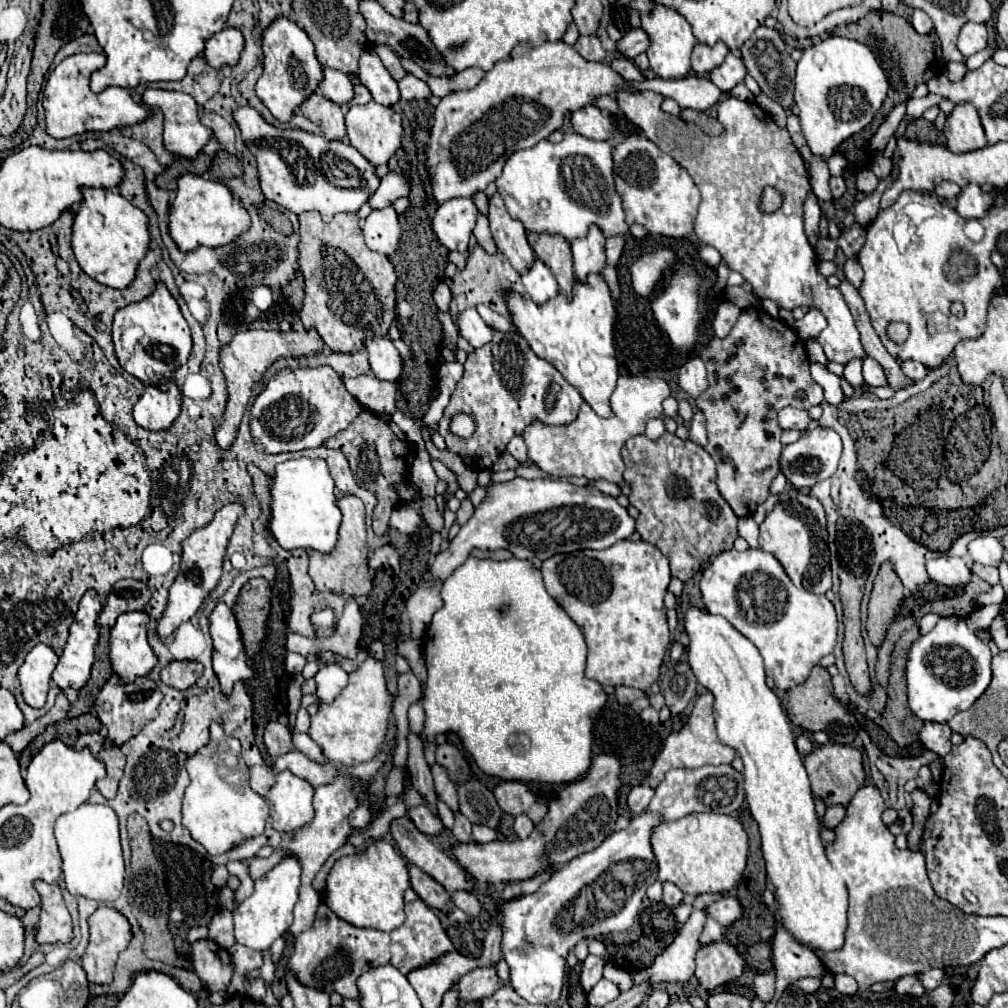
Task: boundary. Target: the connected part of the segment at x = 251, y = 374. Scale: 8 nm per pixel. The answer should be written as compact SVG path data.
M245 330L233 336L233 340L221 350L221 370L227 378L227 392L229 392L229 400L227 400L227 408L223 414L223 422L219 424L215 438L221 450L229 450L235 434L239 430L241 418L251 402L253 396L253 388L255 384L259 384L259 380L263 378L265 370L277 360L277 358L301 358L301 356L313 356L313 354L321 354L325 348L325 342L319 338L319 334L315 330L309 332L279 332L279 330Z

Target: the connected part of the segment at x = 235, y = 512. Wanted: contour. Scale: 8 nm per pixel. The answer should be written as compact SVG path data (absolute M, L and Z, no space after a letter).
M227 504L223 506L213 522L209 522L207 526L195 530L185 542L183 542L183 556L181 556L181 572L177 576L177 580L173 582L171 590L169 590L169 604L167 604L167 610L163 614L163 618L159 620L159 626L157 626L157 634L159 638L167 638L171 636L171 632L183 624L183 622L189 622L199 606L203 604L203 600L213 592L213 588L219 584L219 578L221 578L221 572L223 572L223 558L225 558L225 550L227 550L227 544L229 544L229 538L233 534L233 528L239 520L239 516L245 514L245 508L241 504Z

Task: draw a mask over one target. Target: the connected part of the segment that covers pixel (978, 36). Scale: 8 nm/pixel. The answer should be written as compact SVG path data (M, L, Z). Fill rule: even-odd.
M967 22L961 28L959 42L957 42L957 48L963 54L963 58L969 58L971 54L981 52L985 46L987 46L987 28L985 28L985 24Z

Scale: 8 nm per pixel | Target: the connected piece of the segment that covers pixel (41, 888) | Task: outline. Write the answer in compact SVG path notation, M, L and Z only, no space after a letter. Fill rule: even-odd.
M43 880L35 882L35 888L41 896L41 920L37 926L37 942L71 942L73 940L73 924L69 910L63 902L59 884L47 884Z

